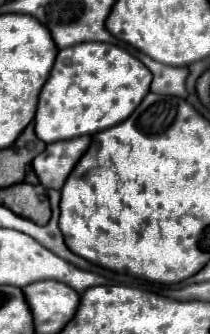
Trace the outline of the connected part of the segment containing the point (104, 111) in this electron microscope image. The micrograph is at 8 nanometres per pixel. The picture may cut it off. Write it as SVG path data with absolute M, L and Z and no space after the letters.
M83 42L83 44L75 44L67 50L59 50L51 76L45 82L41 96L39 96L39 108L37 108L37 116L35 116L35 134L45 144L49 144L49 142L63 140L63 138L77 138L77 136L97 134L101 130L107 130L107 128L127 120L133 114L133 110L141 104L141 100L149 92L151 78L153 76L143 62L139 62L125 48L119 48L115 44Z

